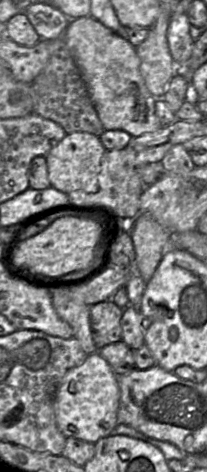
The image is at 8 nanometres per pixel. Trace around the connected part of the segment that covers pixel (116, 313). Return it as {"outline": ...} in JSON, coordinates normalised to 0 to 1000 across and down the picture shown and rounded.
{"outline":[[[541,636],[435,648],[440,710],[473,739],[589,720],[594,657]]]}

